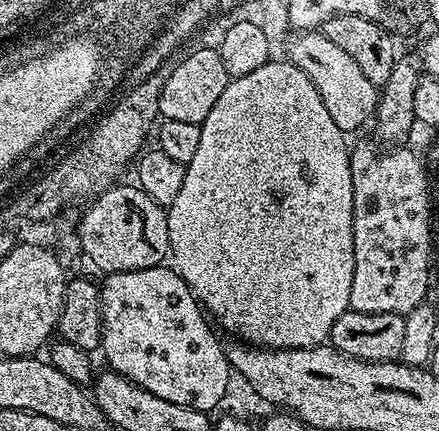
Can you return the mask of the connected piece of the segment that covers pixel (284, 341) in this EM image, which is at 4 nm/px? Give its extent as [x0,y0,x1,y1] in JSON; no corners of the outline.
[166,59,354,348]

